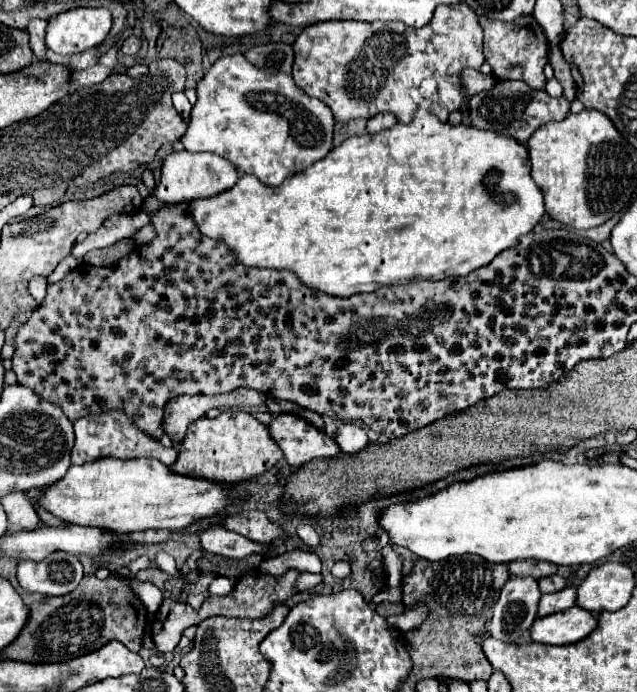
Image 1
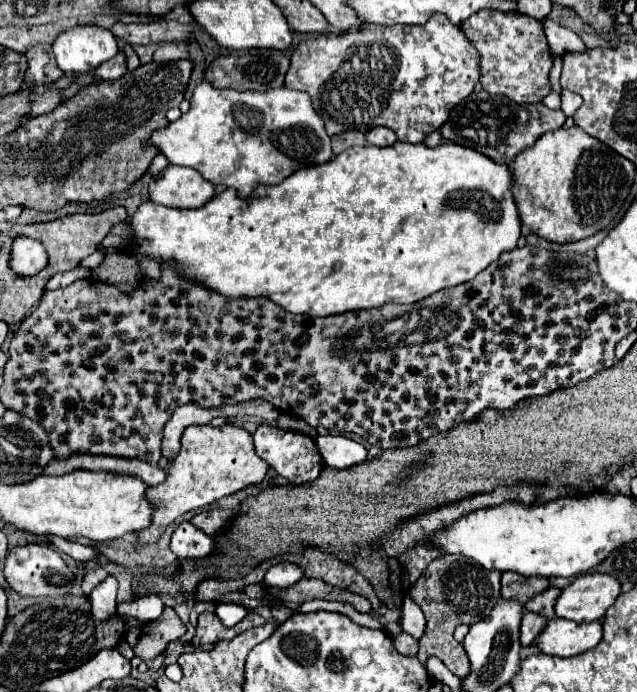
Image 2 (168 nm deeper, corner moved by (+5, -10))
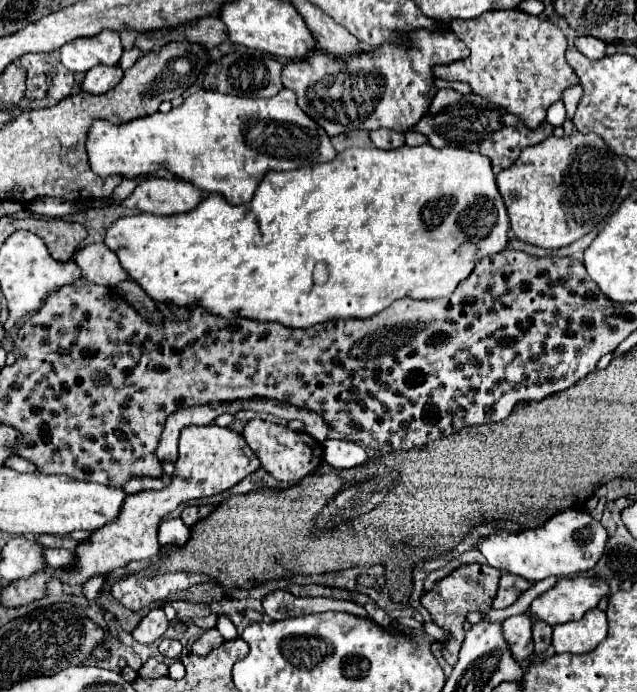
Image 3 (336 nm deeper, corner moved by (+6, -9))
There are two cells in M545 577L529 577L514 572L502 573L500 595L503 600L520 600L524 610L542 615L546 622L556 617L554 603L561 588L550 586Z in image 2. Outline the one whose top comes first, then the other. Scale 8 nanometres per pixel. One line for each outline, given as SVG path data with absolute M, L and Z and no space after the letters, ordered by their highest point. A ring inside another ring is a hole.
M514 572L502 573L500 595L503 600L520 600L522 606L529 599L550 587L549 579L545 577L529 577Z
M550 586L545 591L529 599L524 606L524 610L533 614L542 615L546 619L546 622L549 622L556 617L554 603L556 603L559 594L561 594L561 588Z

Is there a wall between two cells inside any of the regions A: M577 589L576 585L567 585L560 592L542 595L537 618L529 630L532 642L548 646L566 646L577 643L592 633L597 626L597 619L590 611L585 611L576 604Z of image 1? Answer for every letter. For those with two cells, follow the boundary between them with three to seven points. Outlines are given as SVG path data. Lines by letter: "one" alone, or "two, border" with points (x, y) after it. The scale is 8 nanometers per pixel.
A: two, border (576, 605), (549, 615), (537, 617)

